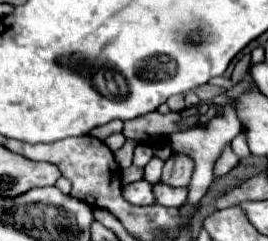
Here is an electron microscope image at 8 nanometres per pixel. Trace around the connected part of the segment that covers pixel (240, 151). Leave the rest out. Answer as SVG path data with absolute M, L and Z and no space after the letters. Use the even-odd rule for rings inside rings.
M244 130L232 140L232 150L240 158L240 162L244 162L244 160L248 160L252 156L250 152L246 152L246 132Z

